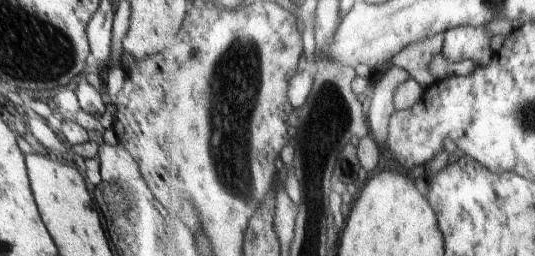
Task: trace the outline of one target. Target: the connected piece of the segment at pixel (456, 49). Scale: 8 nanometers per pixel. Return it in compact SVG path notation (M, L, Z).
M498 18L484 26L462 25L446 32L444 57L449 62L472 60L477 66L490 66L496 58L493 38L514 32L512 18Z

